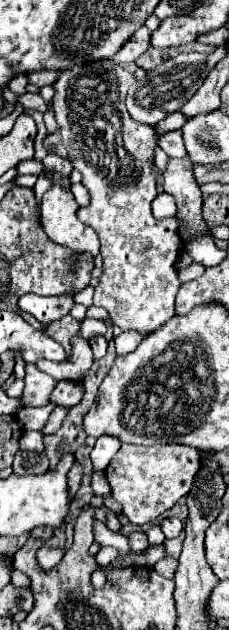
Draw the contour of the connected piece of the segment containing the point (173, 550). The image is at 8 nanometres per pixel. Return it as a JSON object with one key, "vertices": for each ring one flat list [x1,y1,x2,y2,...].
{"vertices":[[182,532,178,538,174,538,174,540,166,540,164,546,166,546,166,550,168,550,168,556,178,558,178,556,180,556,180,550,182,550,182,542,184,542,184,532]]}

